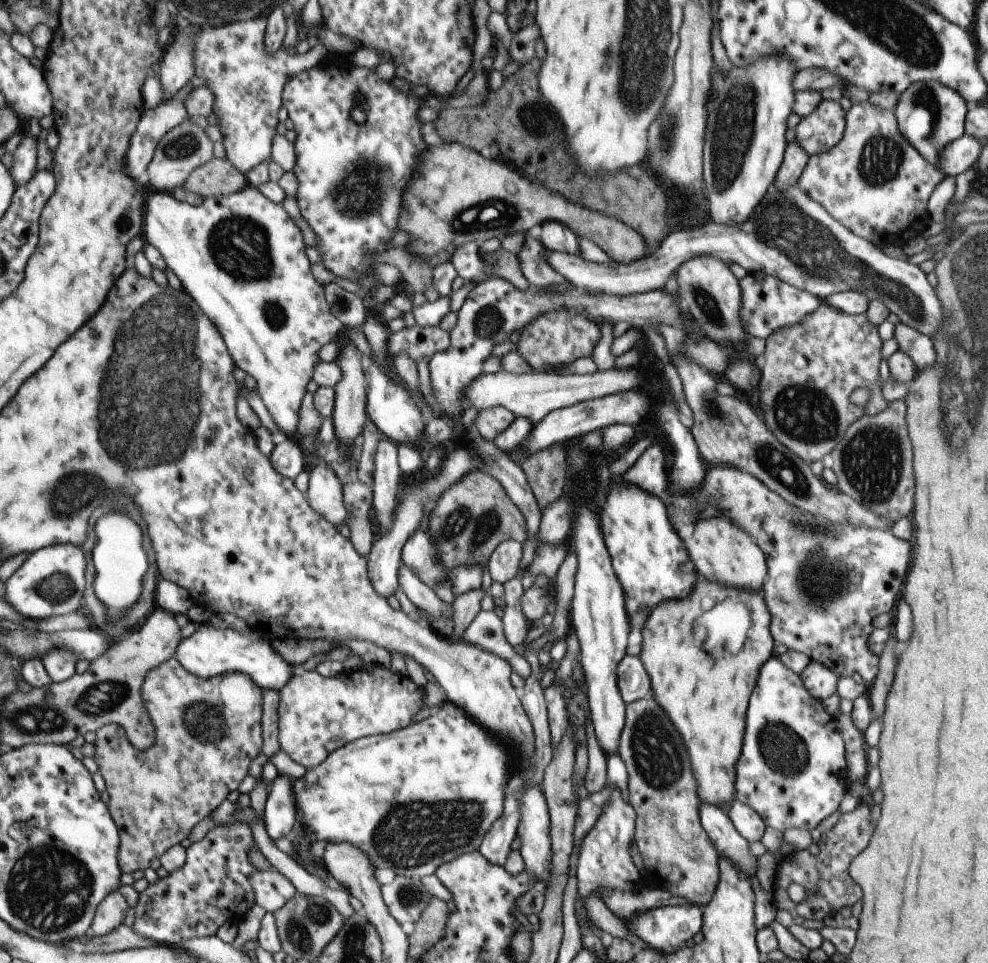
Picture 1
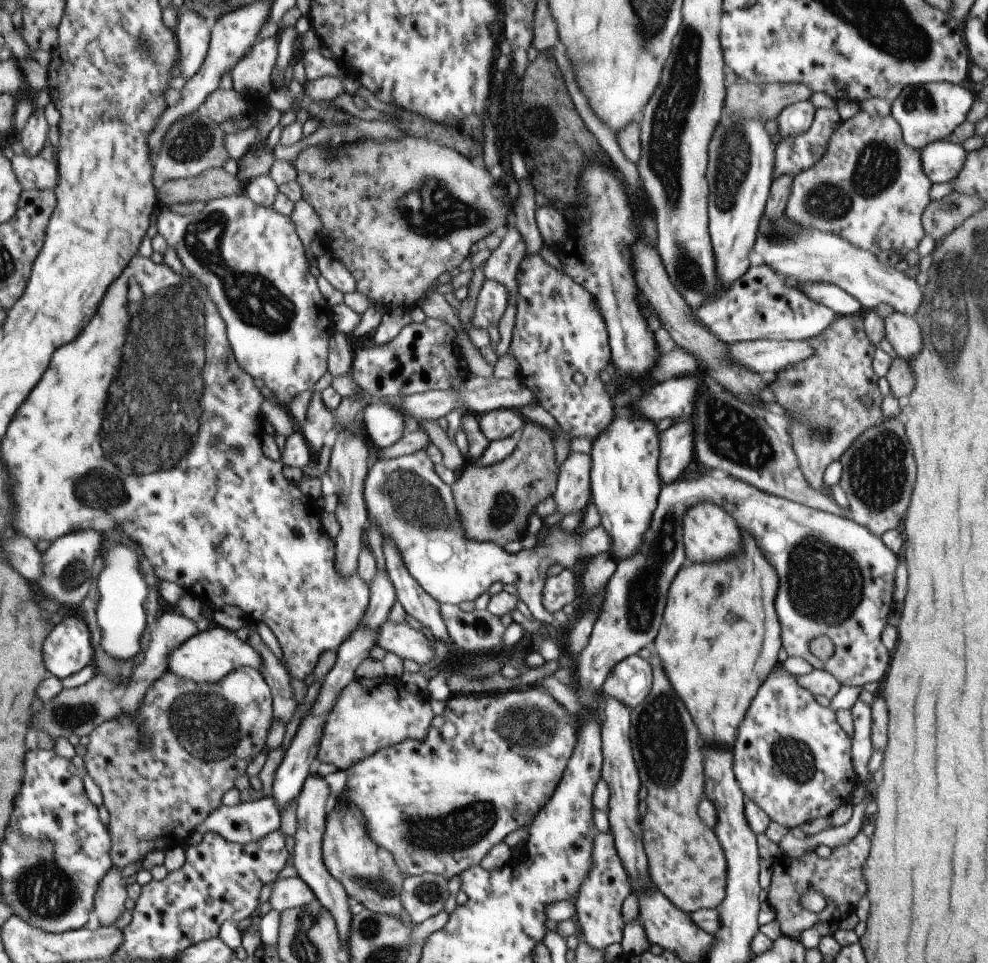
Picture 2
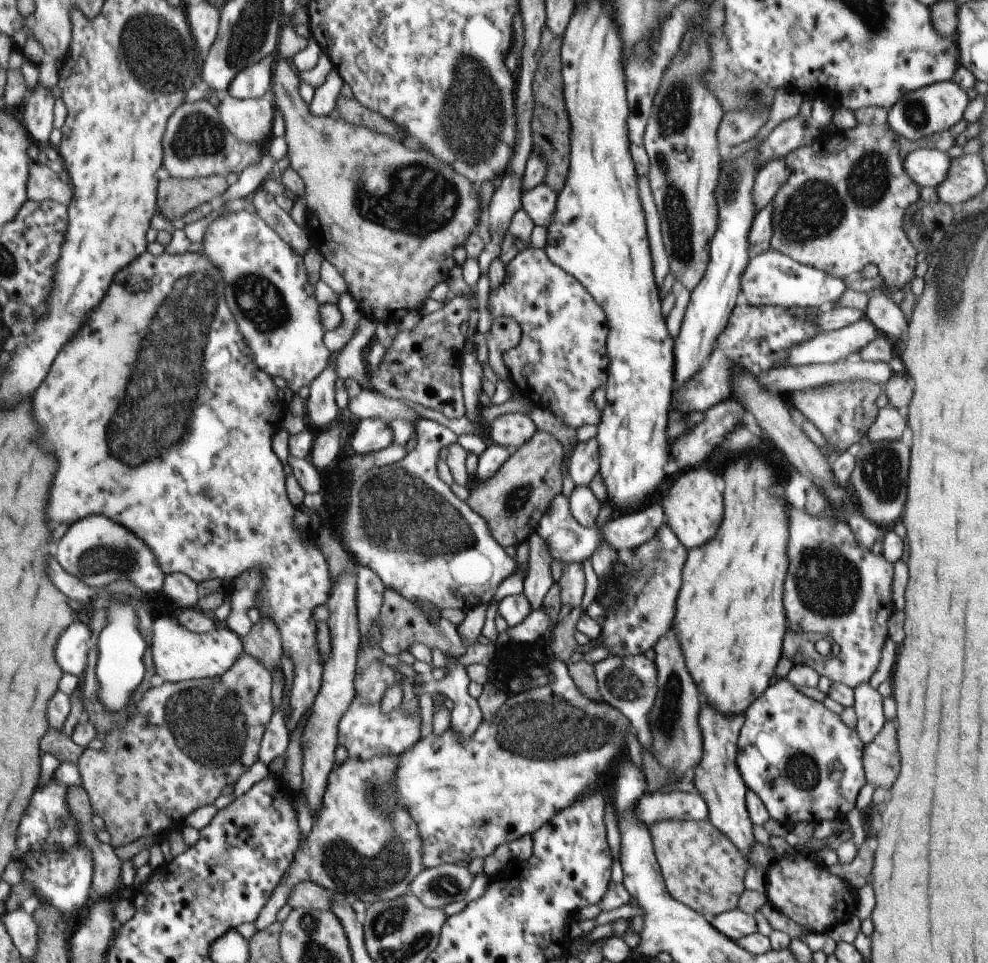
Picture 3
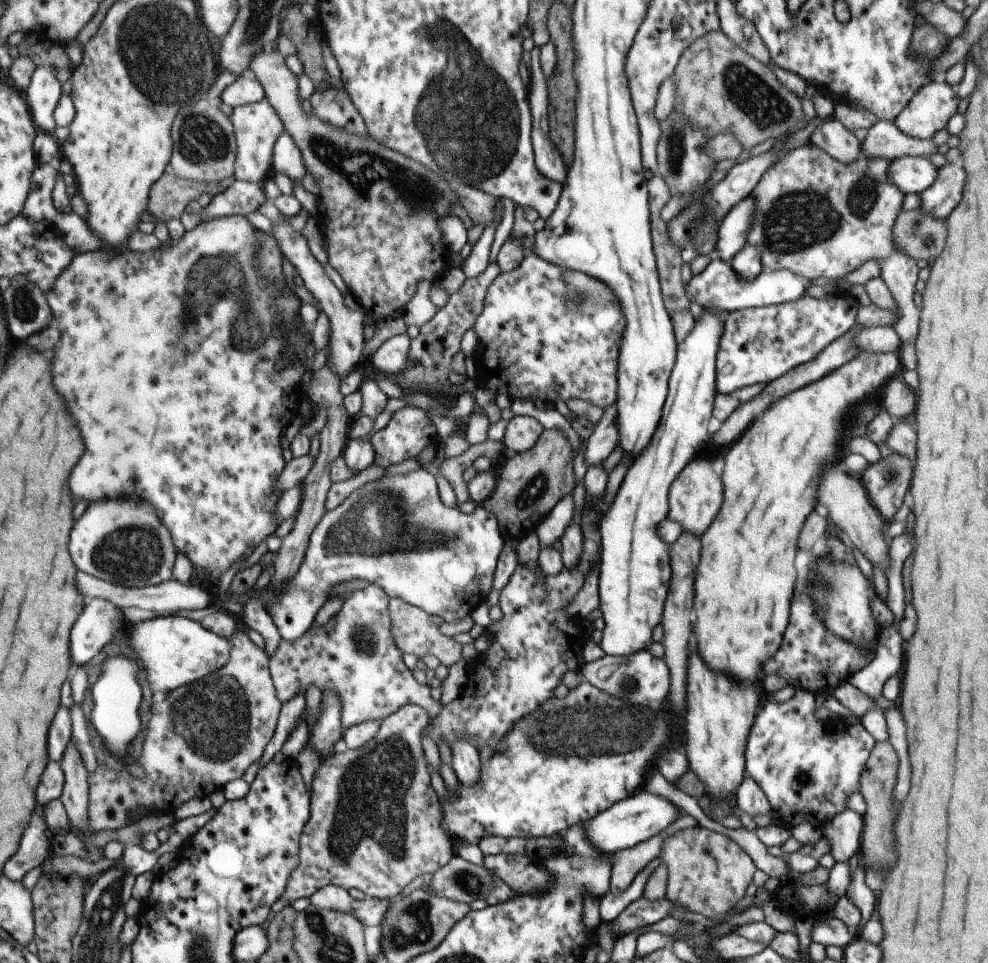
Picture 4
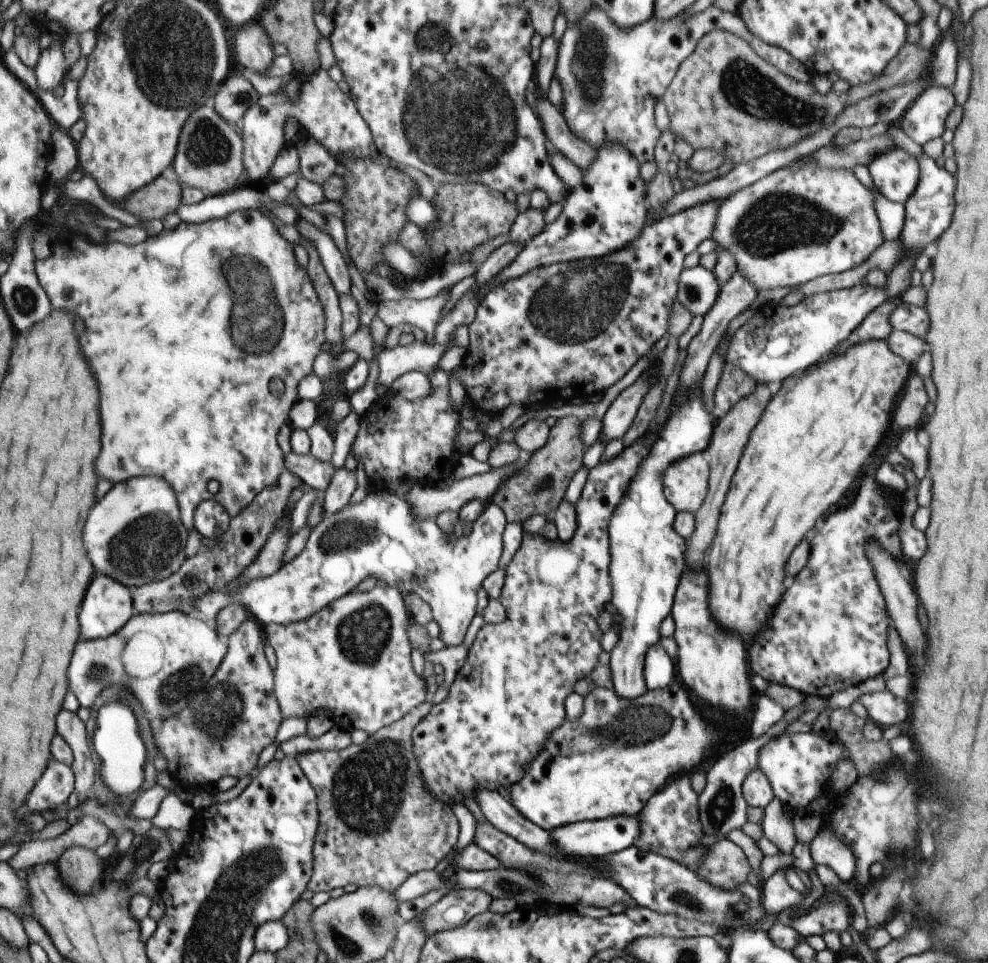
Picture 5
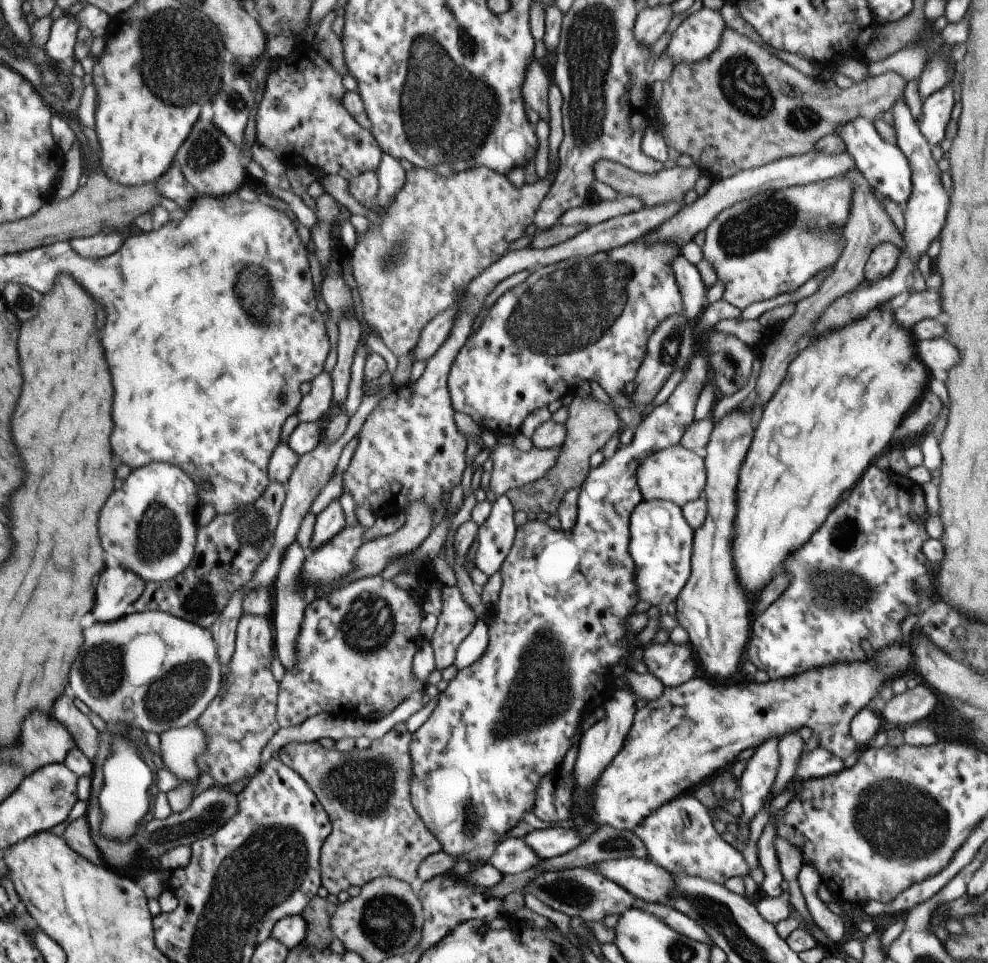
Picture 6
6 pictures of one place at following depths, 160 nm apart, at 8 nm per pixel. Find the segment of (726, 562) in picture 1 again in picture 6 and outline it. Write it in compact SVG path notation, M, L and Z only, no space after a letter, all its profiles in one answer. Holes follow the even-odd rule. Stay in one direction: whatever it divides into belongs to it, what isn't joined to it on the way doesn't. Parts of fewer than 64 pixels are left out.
M680 445L651 452L639 464L641 466L637 466L635 481L642 500L667 501L680 508L703 495L706 480L704 461Z

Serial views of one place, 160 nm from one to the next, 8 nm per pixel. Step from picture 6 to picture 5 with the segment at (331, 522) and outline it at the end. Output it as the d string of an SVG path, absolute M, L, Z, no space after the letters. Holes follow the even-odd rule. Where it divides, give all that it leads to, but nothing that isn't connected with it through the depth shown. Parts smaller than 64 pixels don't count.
M344 468L333 472L320 504L324 514L339 512L344 506L347 506L355 486L355 475L351 472Z

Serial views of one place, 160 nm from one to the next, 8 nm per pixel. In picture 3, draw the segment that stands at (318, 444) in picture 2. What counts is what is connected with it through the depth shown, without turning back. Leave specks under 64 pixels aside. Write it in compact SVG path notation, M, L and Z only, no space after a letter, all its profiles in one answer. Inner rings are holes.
M339 351L329 353L325 368L311 381L309 395L305 400L307 426L321 430L334 422L339 412L334 401L335 371L339 364Z

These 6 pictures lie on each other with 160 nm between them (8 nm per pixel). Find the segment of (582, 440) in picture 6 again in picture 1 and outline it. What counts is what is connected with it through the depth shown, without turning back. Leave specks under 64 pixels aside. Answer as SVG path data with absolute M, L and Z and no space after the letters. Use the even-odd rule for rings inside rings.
M549 446L528 456L520 465L525 481L542 513L545 506L563 494L565 454L563 446ZM486 470L469 472L451 484L439 496L426 521L429 538L437 548L437 564L445 574L465 566L486 568L490 555L501 542L512 540L514 545L519 545L527 538L525 518Z

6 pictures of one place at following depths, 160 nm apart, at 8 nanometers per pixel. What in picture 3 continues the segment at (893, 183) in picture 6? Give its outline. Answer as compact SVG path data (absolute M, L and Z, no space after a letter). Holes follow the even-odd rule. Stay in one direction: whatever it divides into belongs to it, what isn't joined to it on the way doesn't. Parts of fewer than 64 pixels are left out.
M917 149L903 158L905 174L920 188L935 188L947 174L949 159L935 149Z

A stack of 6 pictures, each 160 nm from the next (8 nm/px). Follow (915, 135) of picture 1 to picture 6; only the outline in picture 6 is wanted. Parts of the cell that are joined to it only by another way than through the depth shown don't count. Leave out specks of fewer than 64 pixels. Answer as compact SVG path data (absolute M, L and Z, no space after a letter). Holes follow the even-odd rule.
M950 84L943 86L927 96L921 104L921 112L914 119L917 130L930 146L941 142L945 134L945 126L949 122L949 114L953 108L953 92Z

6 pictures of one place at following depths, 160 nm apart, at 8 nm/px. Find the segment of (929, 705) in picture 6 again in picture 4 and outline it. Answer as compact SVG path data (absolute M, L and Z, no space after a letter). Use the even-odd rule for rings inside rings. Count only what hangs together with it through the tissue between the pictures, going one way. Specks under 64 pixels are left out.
M848 680L843 681L831 692L831 695L858 718L861 718L866 712L883 711L893 706L889 700L883 698L883 695L870 699L866 694L863 694L861 689L855 688Z

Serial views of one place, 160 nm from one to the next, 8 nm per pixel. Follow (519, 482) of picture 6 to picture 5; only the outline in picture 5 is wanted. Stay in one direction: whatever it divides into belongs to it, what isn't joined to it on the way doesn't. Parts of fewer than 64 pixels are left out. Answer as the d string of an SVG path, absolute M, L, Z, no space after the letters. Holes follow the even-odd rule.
M522 454L522 457L517 460L517 463L504 464L497 468L490 468L488 472L480 475L471 475L469 478L453 481L452 484L443 490L434 490L428 485L415 483L409 491L404 494L408 505L412 509L415 517L425 519L426 517L435 518L439 513L446 511L457 512L464 504L472 500L480 500L488 503L491 500L494 492L516 471L519 471L527 462L529 455Z

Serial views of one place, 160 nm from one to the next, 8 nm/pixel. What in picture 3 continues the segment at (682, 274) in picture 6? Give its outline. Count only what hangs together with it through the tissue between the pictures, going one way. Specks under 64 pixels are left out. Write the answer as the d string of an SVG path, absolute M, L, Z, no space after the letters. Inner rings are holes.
M769 250L748 260L740 278L743 302L754 307L775 305L780 307L824 308L846 289L845 280L832 277L819 269L799 264L780 252Z

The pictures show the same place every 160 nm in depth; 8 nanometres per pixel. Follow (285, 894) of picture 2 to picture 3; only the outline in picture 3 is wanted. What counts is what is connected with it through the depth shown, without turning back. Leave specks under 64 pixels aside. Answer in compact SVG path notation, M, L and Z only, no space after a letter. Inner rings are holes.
M303 881L291 889L286 903L293 909L303 907L329 911L334 898L332 894L332 892L317 886L315 883Z

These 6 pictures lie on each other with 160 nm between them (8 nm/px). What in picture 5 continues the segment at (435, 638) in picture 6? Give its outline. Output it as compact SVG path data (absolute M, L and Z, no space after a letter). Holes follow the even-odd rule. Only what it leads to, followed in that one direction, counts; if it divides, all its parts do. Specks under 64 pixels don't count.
M369 490L367 497L355 504L344 506L339 512L325 513L316 524L305 542L304 548L289 562L284 562L271 576L253 579L240 587L229 587L213 591L192 601L197 616L214 618L225 605L241 603L249 614L261 624L289 624L307 619L332 600L347 594L365 578L383 580L389 587L396 588L402 595L416 594L430 606L432 620L439 627L439 640L444 645L458 645L465 636L465 630L475 616L477 590L481 581L497 568L497 560L502 553L502 534L507 524L504 512L492 502L486 503L473 521L469 535L460 538L444 535L433 518L415 517L407 500L402 495L385 491Z

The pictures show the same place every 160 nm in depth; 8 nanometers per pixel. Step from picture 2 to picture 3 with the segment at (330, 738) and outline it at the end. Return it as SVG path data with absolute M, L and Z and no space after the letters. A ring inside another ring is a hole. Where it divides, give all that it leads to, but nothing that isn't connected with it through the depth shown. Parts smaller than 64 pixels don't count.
M355 696L343 713L337 725L337 742L346 748L347 757L359 760L372 759L374 756L400 756L411 748L419 738L420 717L403 713L400 706L391 712L383 712L381 705L366 705Z

